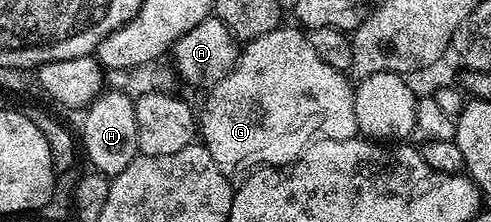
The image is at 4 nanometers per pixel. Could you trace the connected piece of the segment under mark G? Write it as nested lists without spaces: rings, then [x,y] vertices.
[[[281,26],[270,30],[270,34],[262,34],[262,38],[254,38],[247,41],[239,49],[236,64],[230,70],[230,74],[226,74],[226,78],[222,78],[215,86],[207,93],[208,96],[204,100],[204,109],[199,109],[198,112],[198,136],[202,141],[204,148],[210,150],[210,158],[214,158],[214,162],[218,166],[218,170],[222,170],[225,176],[235,177],[235,172],[239,174],[247,174],[261,166],[287,166],[312,143],[313,140],[351,140],[357,135],[357,127],[355,122],[354,100],[355,91],[354,84],[347,80],[345,73],[334,66],[328,65],[318,51],[311,45],[309,37],[305,35],[299,27]]]

